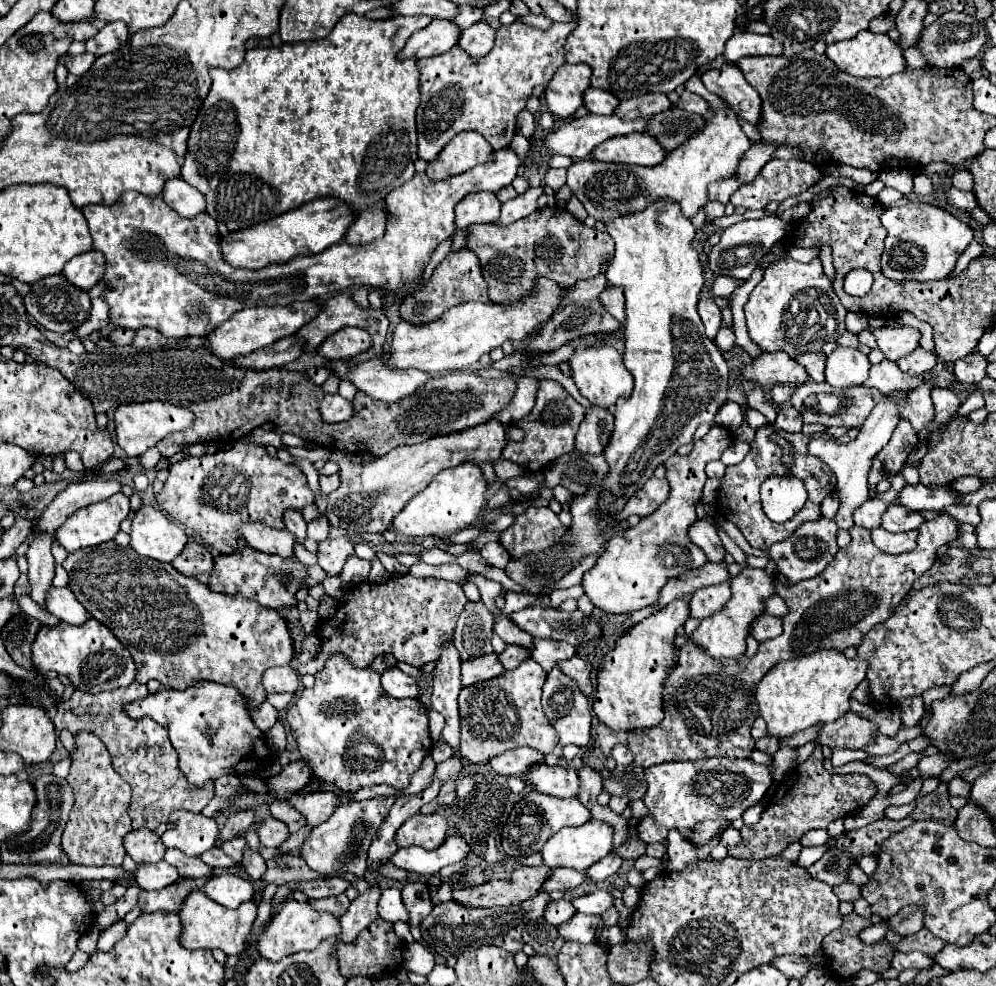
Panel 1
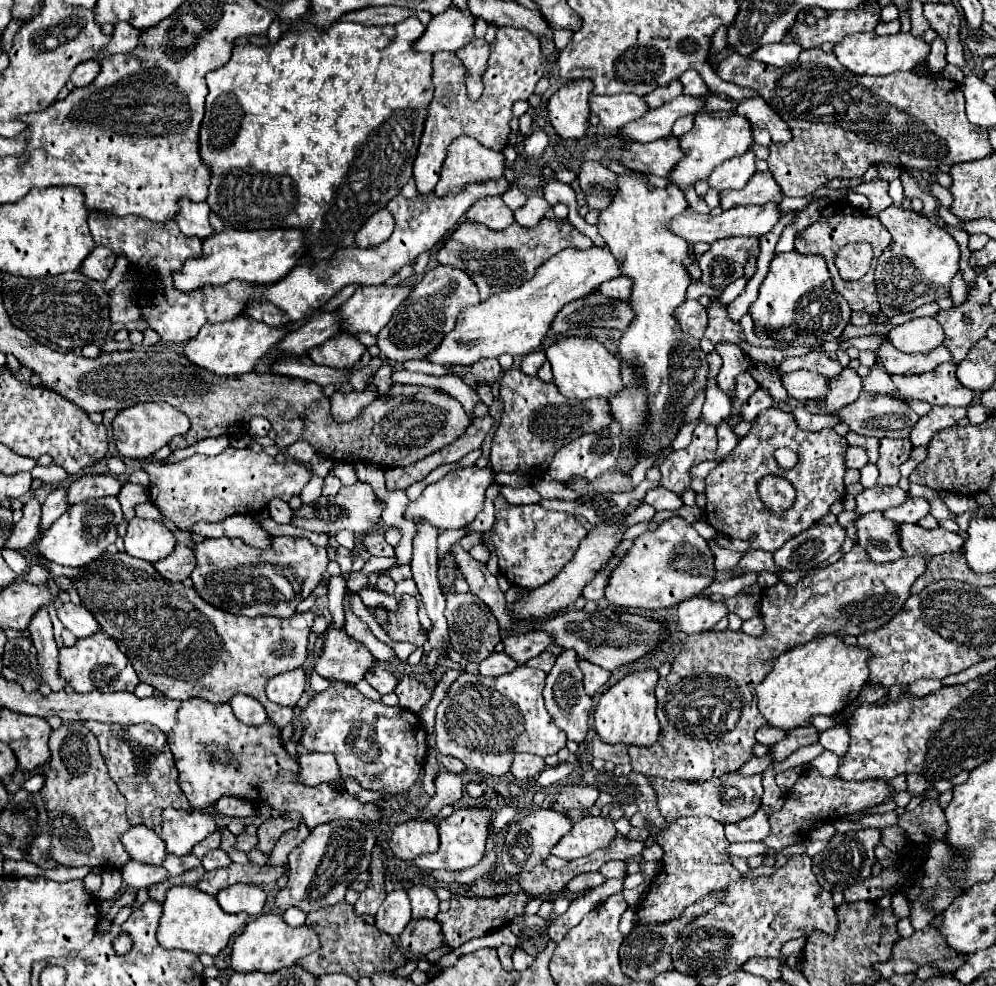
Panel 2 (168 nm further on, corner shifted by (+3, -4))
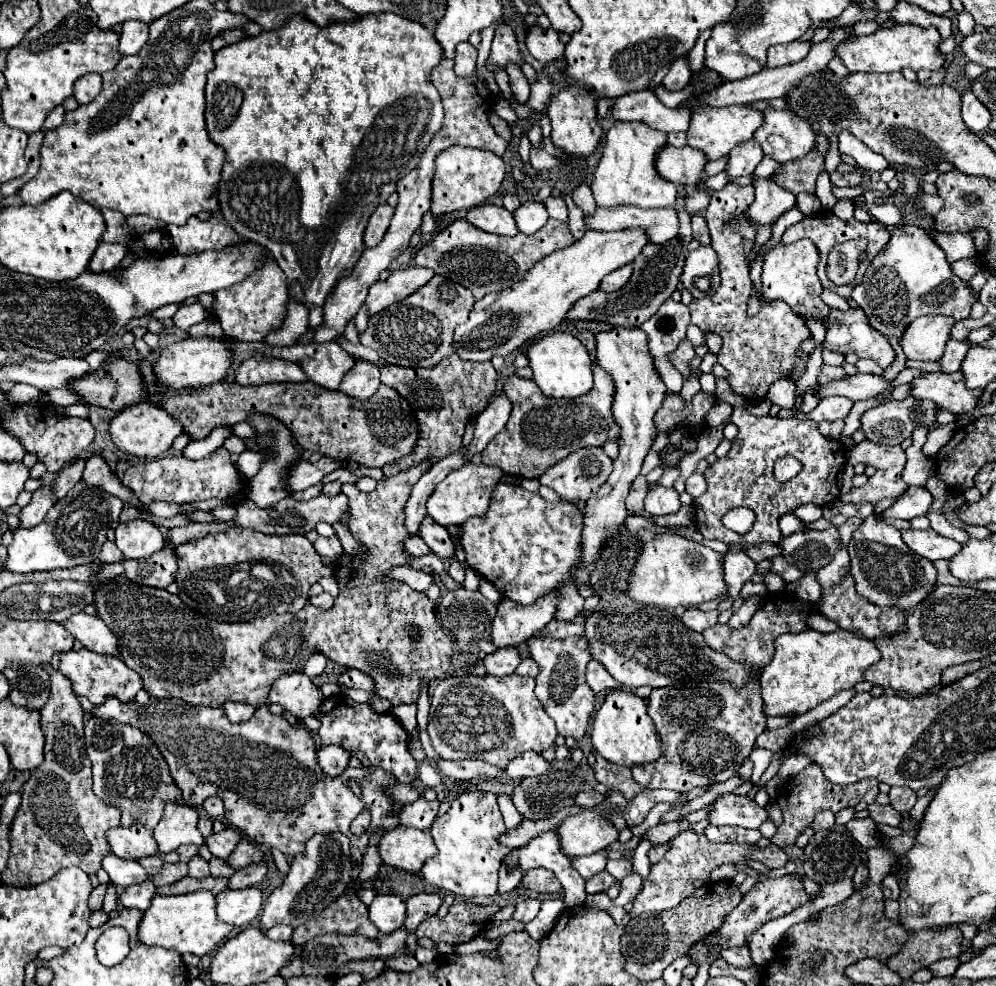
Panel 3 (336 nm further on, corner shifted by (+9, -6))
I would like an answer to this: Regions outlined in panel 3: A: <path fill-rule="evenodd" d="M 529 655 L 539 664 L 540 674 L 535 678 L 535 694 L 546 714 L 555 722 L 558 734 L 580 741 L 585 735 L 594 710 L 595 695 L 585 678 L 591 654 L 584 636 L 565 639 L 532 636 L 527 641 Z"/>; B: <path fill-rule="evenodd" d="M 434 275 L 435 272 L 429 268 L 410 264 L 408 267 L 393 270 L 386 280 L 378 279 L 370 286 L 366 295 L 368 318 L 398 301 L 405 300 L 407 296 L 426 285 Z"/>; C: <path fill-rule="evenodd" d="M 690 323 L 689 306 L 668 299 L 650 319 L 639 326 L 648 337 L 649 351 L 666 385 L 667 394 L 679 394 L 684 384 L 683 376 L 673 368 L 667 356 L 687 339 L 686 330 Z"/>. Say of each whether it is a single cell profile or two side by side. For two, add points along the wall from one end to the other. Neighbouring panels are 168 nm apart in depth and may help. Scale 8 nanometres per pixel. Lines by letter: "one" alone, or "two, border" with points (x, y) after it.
A: one
B: one
C: one

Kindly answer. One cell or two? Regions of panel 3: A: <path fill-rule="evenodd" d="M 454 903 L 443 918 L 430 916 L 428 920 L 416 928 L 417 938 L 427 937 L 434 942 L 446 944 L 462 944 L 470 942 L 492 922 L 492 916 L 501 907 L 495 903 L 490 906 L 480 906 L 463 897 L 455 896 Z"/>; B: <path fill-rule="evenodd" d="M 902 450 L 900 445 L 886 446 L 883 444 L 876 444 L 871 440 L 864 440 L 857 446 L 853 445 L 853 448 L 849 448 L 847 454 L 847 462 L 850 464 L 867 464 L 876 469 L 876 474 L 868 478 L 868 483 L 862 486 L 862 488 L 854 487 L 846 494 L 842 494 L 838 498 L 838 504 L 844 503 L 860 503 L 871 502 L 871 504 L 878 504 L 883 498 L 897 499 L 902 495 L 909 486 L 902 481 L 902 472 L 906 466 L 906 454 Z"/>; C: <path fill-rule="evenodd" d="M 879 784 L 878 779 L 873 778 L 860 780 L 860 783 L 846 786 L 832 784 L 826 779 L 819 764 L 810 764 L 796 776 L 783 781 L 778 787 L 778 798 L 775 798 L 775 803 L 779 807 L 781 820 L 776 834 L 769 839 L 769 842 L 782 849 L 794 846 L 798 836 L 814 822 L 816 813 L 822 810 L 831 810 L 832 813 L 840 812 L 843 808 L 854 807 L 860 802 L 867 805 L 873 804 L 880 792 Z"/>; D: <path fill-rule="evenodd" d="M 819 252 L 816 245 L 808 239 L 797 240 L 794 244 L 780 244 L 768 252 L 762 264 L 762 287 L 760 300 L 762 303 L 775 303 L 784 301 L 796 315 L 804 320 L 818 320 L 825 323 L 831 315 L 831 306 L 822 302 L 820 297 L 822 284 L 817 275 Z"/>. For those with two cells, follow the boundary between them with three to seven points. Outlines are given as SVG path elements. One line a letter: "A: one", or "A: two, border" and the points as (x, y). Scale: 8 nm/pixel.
A: one
B: one
C: one
D: one

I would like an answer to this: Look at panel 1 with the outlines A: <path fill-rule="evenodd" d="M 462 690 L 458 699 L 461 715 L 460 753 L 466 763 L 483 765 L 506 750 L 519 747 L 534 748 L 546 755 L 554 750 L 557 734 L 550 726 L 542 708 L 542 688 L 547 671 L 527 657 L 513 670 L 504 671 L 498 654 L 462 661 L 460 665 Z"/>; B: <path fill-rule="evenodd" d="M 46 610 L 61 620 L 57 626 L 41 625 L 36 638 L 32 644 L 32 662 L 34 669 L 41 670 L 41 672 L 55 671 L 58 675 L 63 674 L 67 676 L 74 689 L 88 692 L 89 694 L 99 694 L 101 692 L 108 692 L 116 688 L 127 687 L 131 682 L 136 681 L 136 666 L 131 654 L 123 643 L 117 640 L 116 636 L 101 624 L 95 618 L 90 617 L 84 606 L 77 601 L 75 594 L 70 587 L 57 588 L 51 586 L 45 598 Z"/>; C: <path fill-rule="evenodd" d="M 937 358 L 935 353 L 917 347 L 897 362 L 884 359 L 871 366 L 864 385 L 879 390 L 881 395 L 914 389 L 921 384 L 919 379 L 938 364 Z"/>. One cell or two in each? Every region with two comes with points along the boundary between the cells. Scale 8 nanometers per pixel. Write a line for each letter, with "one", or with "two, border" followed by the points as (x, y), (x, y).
A: two, border (504, 671), (501, 671), (495, 677), (478, 681), (462, 688)
B: two, border (90, 617), (79, 624), (61, 621)
C: two, border (896, 362), (907, 374), (919, 378)

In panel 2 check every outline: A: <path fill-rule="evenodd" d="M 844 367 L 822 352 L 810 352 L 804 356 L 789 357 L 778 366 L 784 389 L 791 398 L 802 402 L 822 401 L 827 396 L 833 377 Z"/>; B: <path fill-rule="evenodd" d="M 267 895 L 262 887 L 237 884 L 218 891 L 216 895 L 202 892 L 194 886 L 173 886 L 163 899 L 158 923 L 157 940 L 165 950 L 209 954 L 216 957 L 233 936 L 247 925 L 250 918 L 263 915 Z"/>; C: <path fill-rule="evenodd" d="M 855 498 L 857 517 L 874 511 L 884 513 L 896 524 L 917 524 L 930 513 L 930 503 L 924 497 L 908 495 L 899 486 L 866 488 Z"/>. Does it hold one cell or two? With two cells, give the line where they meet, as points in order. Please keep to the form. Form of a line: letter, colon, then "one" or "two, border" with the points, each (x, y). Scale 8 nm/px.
A: two, border (781, 375), (792, 370), (805, 368), (832, 377)
B: two, border (215, 895), (217, 903), (227, 913), (242, 911), (249, 918)
C: two, border (908, 495), (899, 505), (892, 506), (882, 512)

